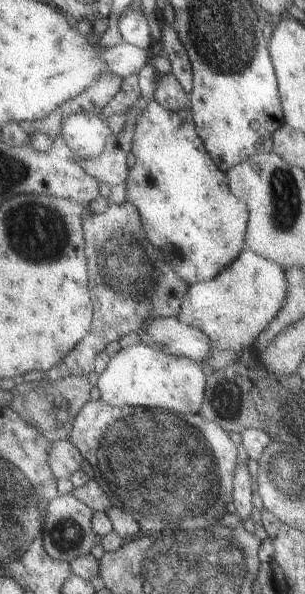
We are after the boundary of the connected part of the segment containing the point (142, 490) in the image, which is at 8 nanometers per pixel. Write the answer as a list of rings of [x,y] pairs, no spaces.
[[[100,398],[95,401],[89,400],[78,411],[78,414],[74,417],[74,421],[72,421],[69,441],[78,449],[80,456],[92,468],[92,475],[94,476],[92,480],[96,481],[100,485],[100,489],[110,497],[110,506],[128,513],[138,523],[141,534],[157,533],[159,530],[178,531],[178,529],[182,529],[182,531],[187,531],[209,527],[210,525],[214,525],[216,521],[219,521],[222,515],[226,513],[226,505],[231,502],[232,473],[234,472],[234,465],[237,463],[236,446],[232,443],[226,432],[214,425],[214,423],[205,421],[198,414],[172,414],[168,411],[153,408],[148,409],[146,407],[128,406],[118,408],[103,403]]]

